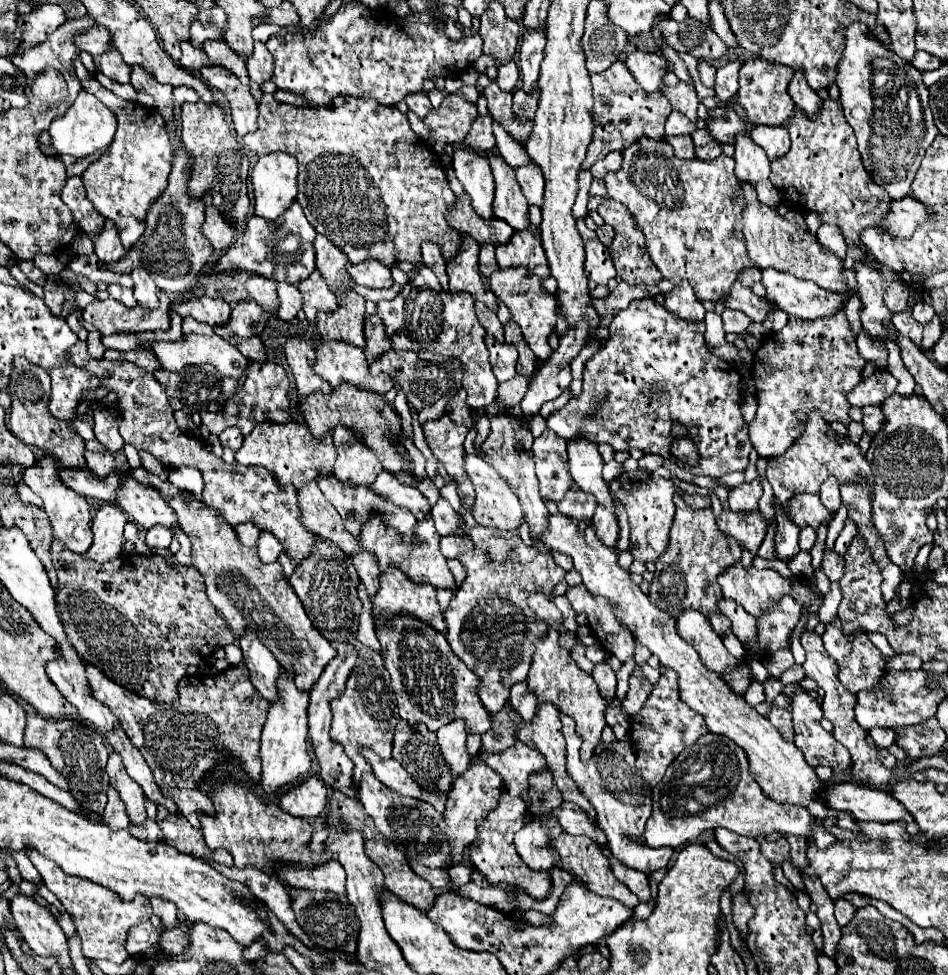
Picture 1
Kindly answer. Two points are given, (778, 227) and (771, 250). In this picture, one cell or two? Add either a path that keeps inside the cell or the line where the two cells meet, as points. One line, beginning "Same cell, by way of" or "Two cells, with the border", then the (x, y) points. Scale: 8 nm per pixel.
Same cell, by way of (774, 239)

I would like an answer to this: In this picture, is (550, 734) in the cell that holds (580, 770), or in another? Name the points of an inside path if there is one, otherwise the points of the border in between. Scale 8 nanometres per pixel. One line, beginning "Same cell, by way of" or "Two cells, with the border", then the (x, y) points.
Two cells, with the border (559, 712), (559, 722), (562, 724), (563, 738), (566, 742), (566, 769), (568, 775), (594, 808)

